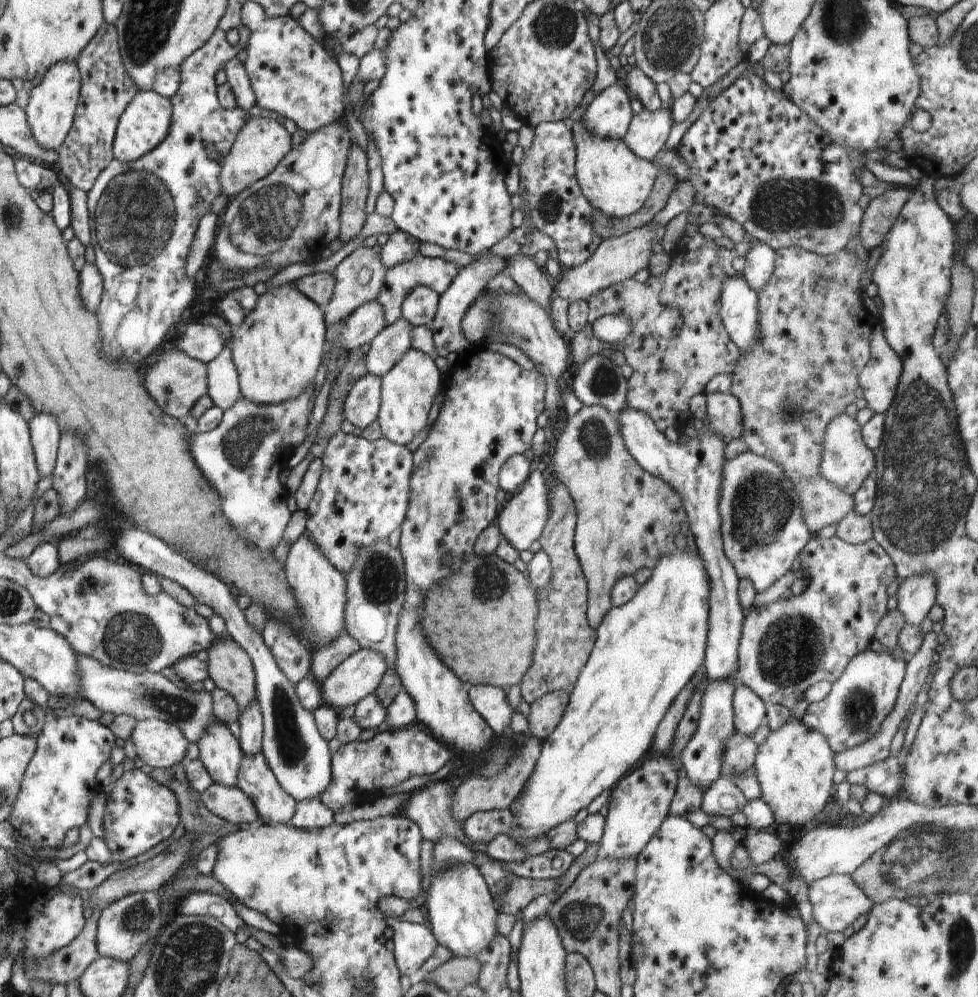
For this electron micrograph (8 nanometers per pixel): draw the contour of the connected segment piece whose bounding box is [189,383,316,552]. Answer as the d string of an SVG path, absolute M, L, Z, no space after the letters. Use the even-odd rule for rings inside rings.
M310 383L305 391L287 402L272 404L256 404L242 396L236 399L233 406L223 411L223 418L214 430L205 433L189 434L191 453L197 467L205 476L209 485L219 494L221 507L231 525L249 543L261 551L274 552L278 542L282 540L284 529L290 522L290 510L284 497L284 485L280 483L278 474L287 466L294 450L304 442L306 430L316 396L315 384Z

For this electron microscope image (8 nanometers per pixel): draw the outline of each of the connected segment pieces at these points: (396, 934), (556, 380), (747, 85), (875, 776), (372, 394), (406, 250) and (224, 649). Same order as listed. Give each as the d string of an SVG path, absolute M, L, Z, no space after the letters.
M397 918L385 919L393 930L393 955L401 976L418 972L436 950L437 940L428 924L411 923Z
M520 292L518 295L497 295L490 299L487 294L476 299L465 312L461 322L462 332L471 346L481 345L490 335L498 342L506 342L520 348L535 364L535 369L542 373L545 380L544 413L556 412L562 404L561 383L562 374L568 368L568 340L560 334L553 325L546 309L535 303L528 295Z
M756 73L745 77L738 77L733 84L712 99L711 103L702 110L697 120L682 136L676 150L682 157L682 160L690 166L686 180L694 187L694 204L696 206L706 204L718 208L724 217L736 220L744 228L745 232L748 232L748 234L751 234L760 242L766 243L775 251L779 248L794 246L817 255L831 255L846 248L848 242L859 234L859 226L864 214L864 211L858 205L858 199L862 195L863 188L859 181L859 174L864 169L859 162L863 156L866 157L867 155L831 141L826 132L801 108L798 108L798 105L794 104L783 90L773 90L766 84L764 78L759 78L756 76Z
M888 757L882 762L850 771L845 780L850 784L865 786L869 792L878 793L888 802L892 797L898 796L900 768L897 757Z
M368 373L352 385L343 412L346 420L354 427L364 429L377 419L381 403L381 382L381 377Z
M397 229L389 236L388 241L383 245L379 257L385 269L410 260L420 246L419 240L407 234L407 232Z
M228 634L216 637L207 651L209 677L216 687L230 694L242 712L255 699L255 672L250 657Z

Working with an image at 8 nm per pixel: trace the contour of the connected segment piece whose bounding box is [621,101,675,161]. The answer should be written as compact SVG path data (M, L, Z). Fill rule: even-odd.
M671 101L656 112L643 108L641 112L633 116L621 140L637 157L652 161L664 148L674 123Z

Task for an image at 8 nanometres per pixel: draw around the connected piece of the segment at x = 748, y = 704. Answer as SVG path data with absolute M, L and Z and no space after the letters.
M737 685L734 694L735 730L753 736L766 718L762 699L744 685Z

